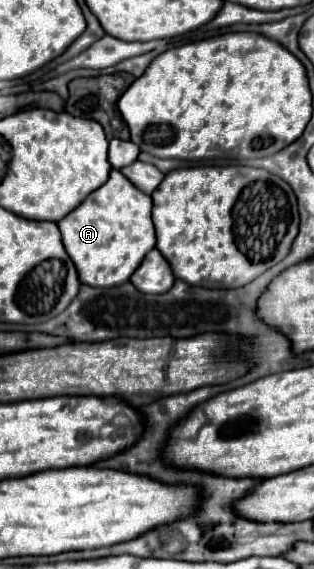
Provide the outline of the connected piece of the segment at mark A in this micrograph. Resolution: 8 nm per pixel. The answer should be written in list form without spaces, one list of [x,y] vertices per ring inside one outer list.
[[[112,170],[108,182],[94,190],[76,210],[58,222],[66,252],[76,264],[80,282],[98,288],[120,286],[128,282],[142,258],[156,246],[152,224],[152,198],[142,194],[118,170]]]

